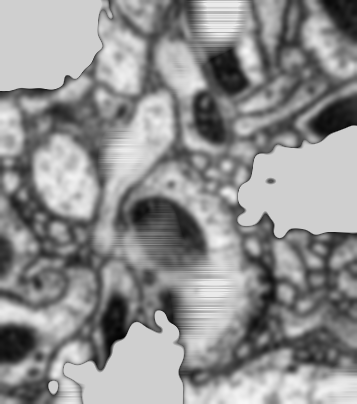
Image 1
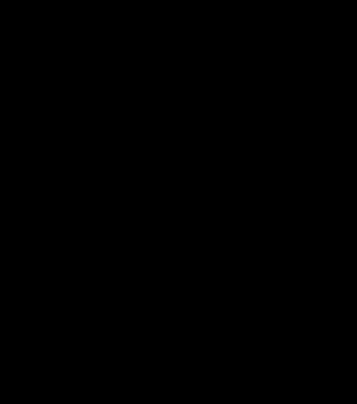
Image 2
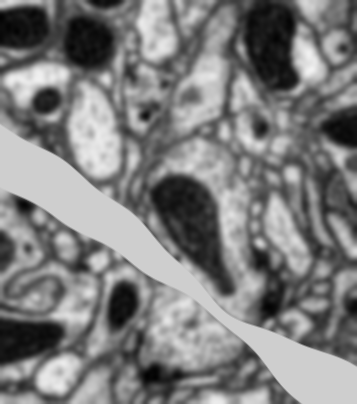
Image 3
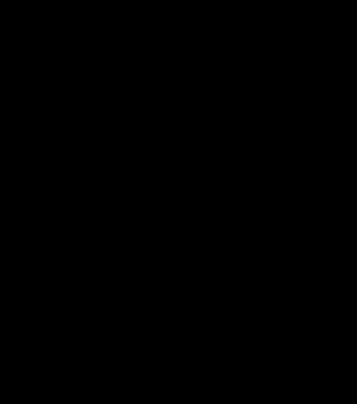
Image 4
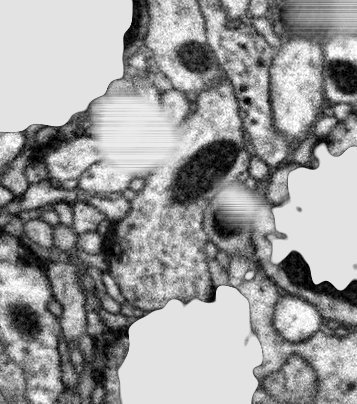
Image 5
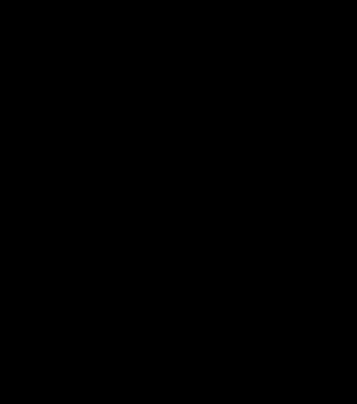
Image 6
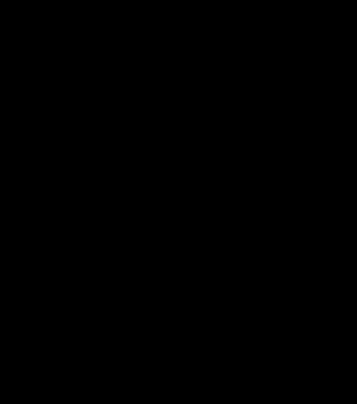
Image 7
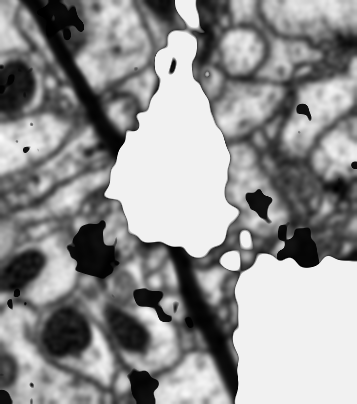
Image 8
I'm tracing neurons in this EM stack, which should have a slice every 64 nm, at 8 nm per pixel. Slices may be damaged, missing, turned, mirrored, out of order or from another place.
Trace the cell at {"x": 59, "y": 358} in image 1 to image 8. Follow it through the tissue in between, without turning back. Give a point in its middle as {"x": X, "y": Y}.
{"x": 240, "y": 49}

